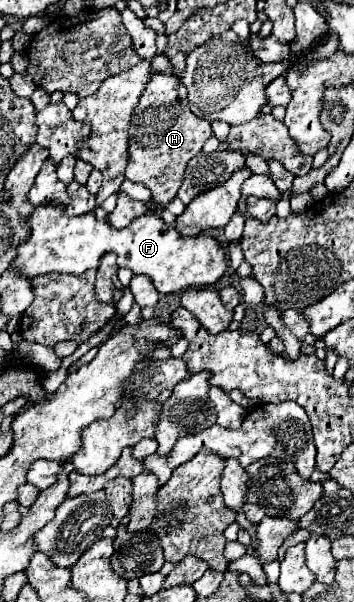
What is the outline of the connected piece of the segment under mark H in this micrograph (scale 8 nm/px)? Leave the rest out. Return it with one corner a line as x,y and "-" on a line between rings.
151,74
151,80
147,82
147,88
143,90
143,96
139,98
139,104
135,106
135,112
131,114
131,128
127,132
129,138
129,158
127,158
127,168
125,168
125,178
131,182
141,182
145,184
151,194
153,194
153,202
159,204
161,208
165,208
177,194
177,188
183,182
183,174
185,174
185,166
187,162
201,152
203,144
213,136
211,124
207,120
197,118
195,114
191,114
189,104
187,104
187,90
183,86
181,80
177,80
171,74

